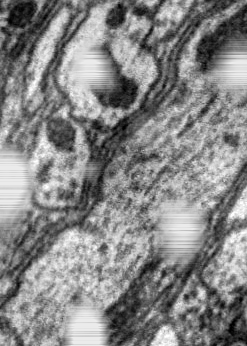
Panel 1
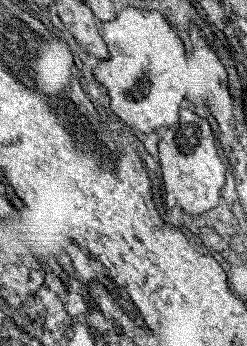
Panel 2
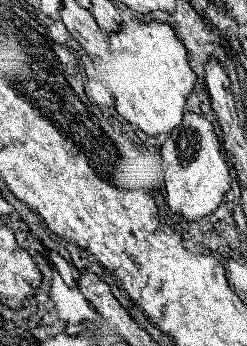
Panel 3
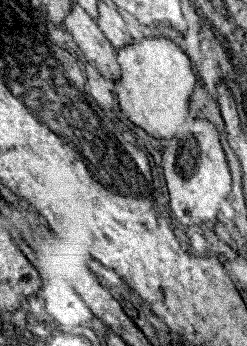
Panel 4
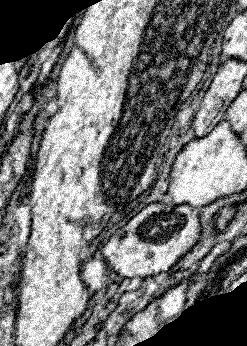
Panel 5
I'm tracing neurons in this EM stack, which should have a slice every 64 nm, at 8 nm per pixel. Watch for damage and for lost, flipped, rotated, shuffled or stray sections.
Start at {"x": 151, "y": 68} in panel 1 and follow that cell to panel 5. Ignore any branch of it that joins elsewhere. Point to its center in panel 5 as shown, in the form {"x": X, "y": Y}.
{"x": 209, "y": 169}

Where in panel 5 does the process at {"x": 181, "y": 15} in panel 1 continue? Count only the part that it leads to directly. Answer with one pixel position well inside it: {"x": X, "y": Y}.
{"x": 226, "y": 85}

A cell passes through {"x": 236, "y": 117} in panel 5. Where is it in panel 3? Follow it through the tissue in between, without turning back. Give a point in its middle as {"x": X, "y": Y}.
{"x": 106, "y": 13}

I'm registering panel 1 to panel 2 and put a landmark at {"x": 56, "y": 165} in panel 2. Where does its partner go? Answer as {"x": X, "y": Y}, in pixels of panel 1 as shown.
{"x": 190, "y": 165}

